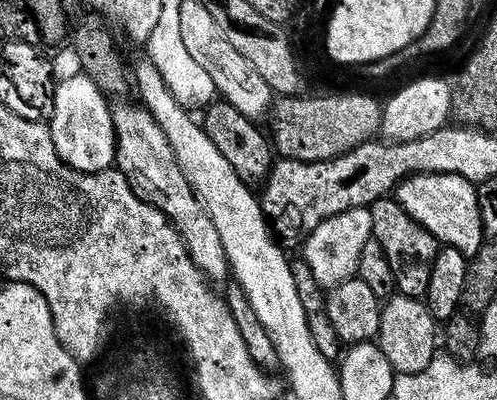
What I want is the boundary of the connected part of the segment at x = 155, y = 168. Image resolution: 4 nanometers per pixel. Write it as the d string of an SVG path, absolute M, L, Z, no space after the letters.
M118 104L113 107L114 112L114 127L116 128L116 136L118 137L118 157L117 163L119 169L122 171L122 175L129 180L131 188L136 192L136 196L140 196L143 200L148 203L150 206L155 206L161 214L169 218L171 222L174 223L176 229L178 229L179 236L184 240L184 244L186 245L186 251L190 254L190 259L194 261L196 264L196 268L202 274L206 275L207 279L211 283L219 284L218 282L222 282L225 278L229 279L231 277L230 272L230 262L226 259L226 253L224 252L224 244L220 241L220 232L216 232L216 224L212 224L212 220L208 216L208 212L204 212L204 208L200 204L200 200L195 196L192 192L192 188L188 184L188 180L184 180L184 172L180 170L180 164L176 160L176 152L172 152L172 144L168 144L168 136L164 136L164 128L160 128L160 124L156 124L156 120L151 116L150 111L146 109L145 106L141 104L135 104L135 106L122 106L126 104Z

